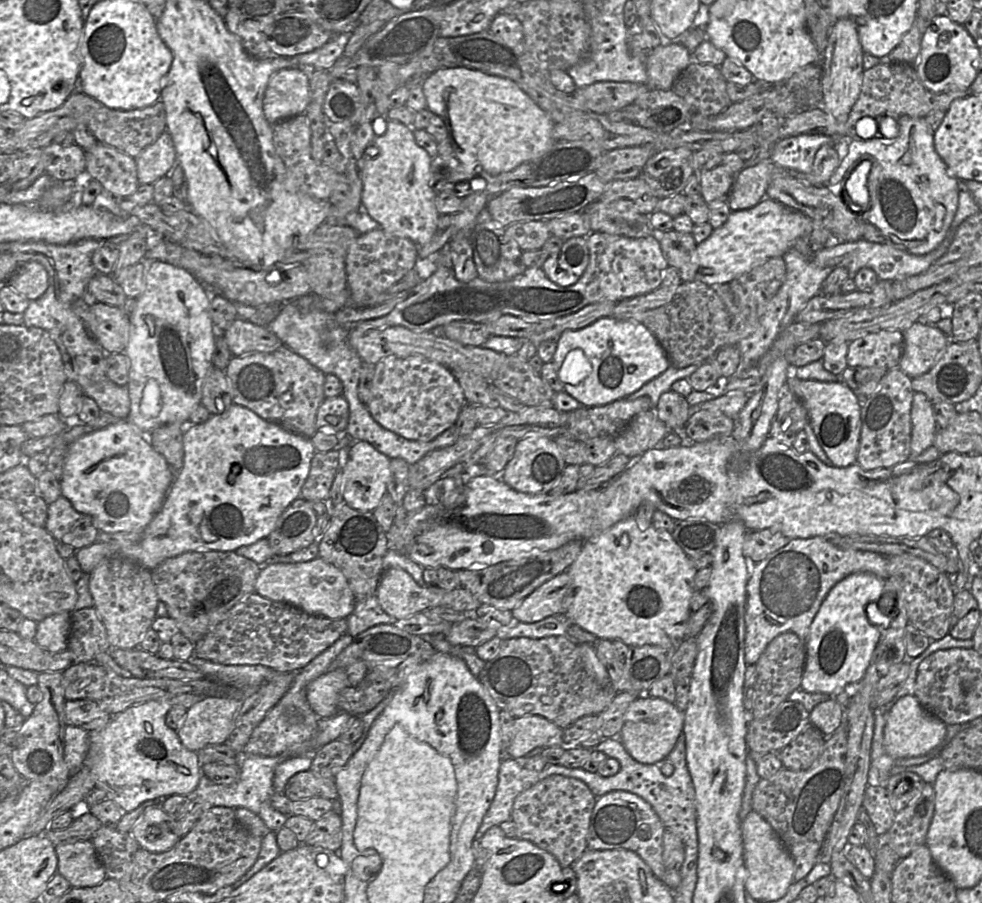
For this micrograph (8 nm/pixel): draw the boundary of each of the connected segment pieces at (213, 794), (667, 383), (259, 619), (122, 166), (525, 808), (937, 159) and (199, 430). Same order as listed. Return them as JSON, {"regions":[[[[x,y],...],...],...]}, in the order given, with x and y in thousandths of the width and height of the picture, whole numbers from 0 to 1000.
{"regions":[[[[247,836],[244,859],[239,867],[234,869],[219,868],[209,858],[205,857],[201,873],[190,883],[192,883],[192,886],[196,885],[196,888],[209,888],[215,891],[215,894],[251,895],[263,903],[274,920],[282,921],[289,915],[293,904],[283,899],[276,891],[276,882],[280,878],[278,860],[282,847],[291,841],[292,838],[289,837]]],[[[716,402],[705,403],[695,409],[689,409],[682,404],[674,414],[657,424],[651,432],[634,442],[647,443],[651,440],[660,440],[664,451],[667,452],[672,439],[682,433],[686,423],[696,419],[701,420],[715,403]]],[[[260,654],[198,713],[198,725],[228,736],[269,736],[282,744],[301,744],[353,701],[352,684],[316,681],[304,673],[270,662]]],[[[100,156],[86,171],[86,196],[101,202],[105,215],[126,219],[143,205],[137,177],[129,171]]],[[[563,858],[530,878],[522,890],[520,908],[525,913],[527,929],[538,930],[563,947],[572,961],[585,957],[598,941],[601,906],[608,883],[599,870],[586,862]]],[[[921,127],[912,132],[912,134],[913,134],[913,142],[914,142],[913,150],[909,153],[903,153],[896,148],[891,150],[887,154],[868,153],[864,161],[862,173],[855,178],[854,184],[845,195],[842,203],[836,204],[836,205],[841,205],[845,208],[853,209],[856,214],[856,217],[858,218],[859,205],[863,202],[867,192],[874,184],[874,182],[877,178],[886,178],[887,187],[886,187],[885,196],[888,189],[889,182],[892,182],[894,184],[894,198],[892,202],[891,209],[885,210],[885,226],[883,228],[884,231],[881,234],[881,236],[877,238],[878,243],[881,246],[887,247],[892,251],[894,251],[902,262],[902,268],[905,269],[906,271],[914,276],[924,278],[931,282],[941,282],[953,276],[957,271],[957,269],[961,266],[965,254],[968,250],[968,247],[971,243],[971,239],[976,229],[976,206],[975,206],[976,199],[965,194],[962,181],[960,179],[960,177],[952,166],[951,147],[945,142],[944,136],[942,134],[942,130],[927,130],[927,128]]],[[[237,446],[231,455],[223,460],[216,460],[208,468],[190,470],[186,480],[186,515],[171,544],[168,555],[163,565],[158,569],[153,579],[144,589],[144,598],[134,605],[124,605],[122,602],[111,602],[97,599],[91,605],[77,609],[77,616],[85,635],[92,635],[99,625],[108,617],[125,616],[129,619],[142,623],[151,631],[155,631],[171,618],[175,618],[192,610],[239,610],[241,607],[255,604],[261,599],[272,596],[281,583],[281,579],[287,567],[303,550],[308,538],[310,537],[316,523],[317,509],[322,497],[320,496],[317,485],[294,478],[286,472],[272,466],[253,452]]]]}

